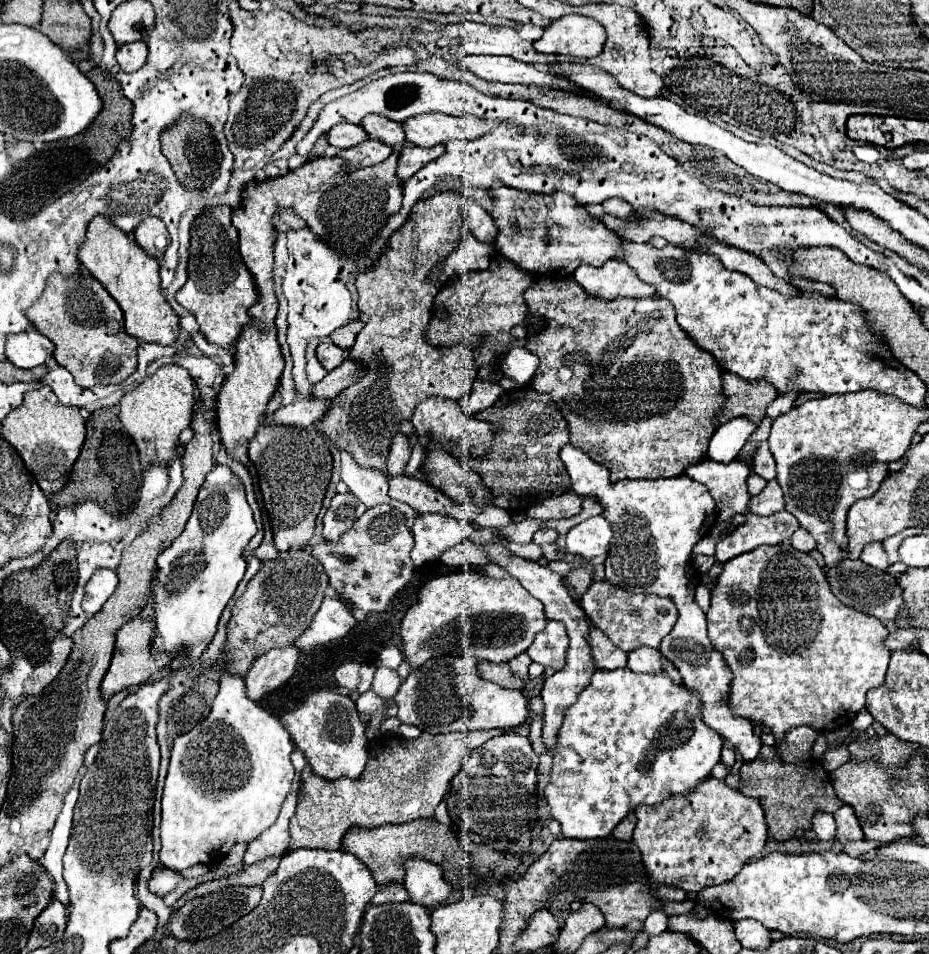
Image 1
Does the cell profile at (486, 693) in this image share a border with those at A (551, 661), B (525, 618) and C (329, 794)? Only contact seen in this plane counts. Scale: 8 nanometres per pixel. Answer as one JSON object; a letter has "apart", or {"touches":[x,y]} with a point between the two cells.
{"A":"apart","B":{"touches":[447,655]},"C":{"touches":[474,730]}}

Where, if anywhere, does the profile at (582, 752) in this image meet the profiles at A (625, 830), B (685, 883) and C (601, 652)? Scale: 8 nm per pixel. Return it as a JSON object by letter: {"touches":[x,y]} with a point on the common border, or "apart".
{"A":{"touches":[621,820]},"B":{"touches":[672,794]},"C":{"touches":[611,669]}}

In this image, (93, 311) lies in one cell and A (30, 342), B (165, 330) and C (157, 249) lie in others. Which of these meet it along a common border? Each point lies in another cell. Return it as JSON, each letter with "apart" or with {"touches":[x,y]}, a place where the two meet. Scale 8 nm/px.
{"A":{"touches":[45,337]},"B":{"touches":[113,299]},"C":"apart"}

